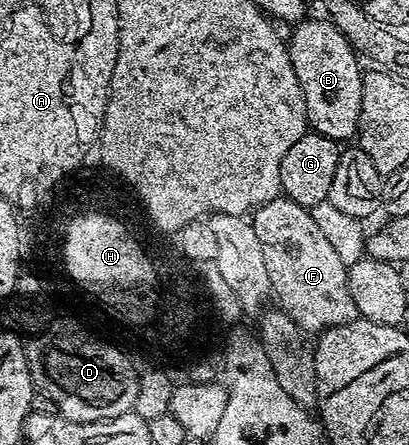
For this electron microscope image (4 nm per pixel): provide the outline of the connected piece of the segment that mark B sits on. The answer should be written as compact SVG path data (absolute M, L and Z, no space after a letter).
M328 18L306 19L298 23L293 32L293 44L288 45L289 57L299 78L301 98L305 102L308 127L328 140L352 141L357 134L357 123L363 102L362 61L354 52L349 39Z

